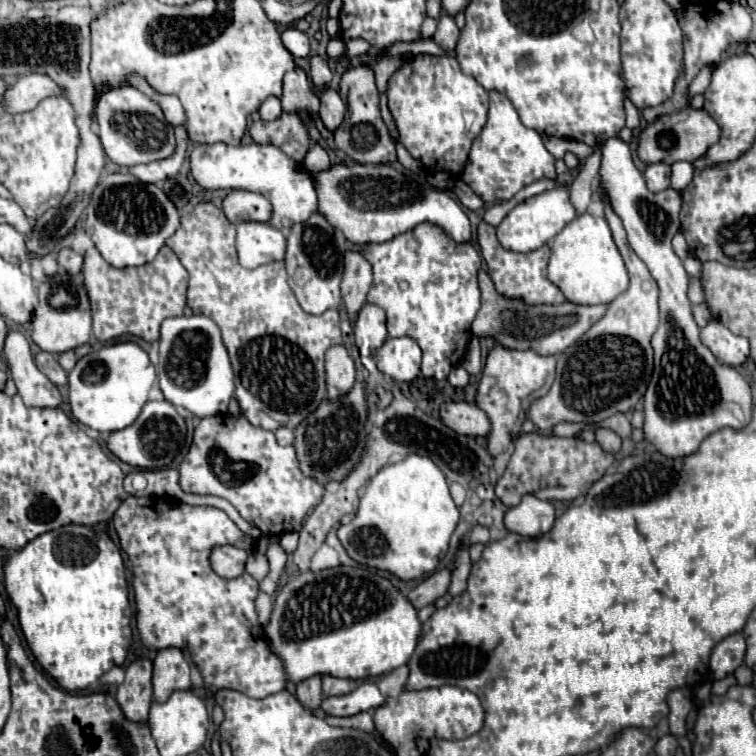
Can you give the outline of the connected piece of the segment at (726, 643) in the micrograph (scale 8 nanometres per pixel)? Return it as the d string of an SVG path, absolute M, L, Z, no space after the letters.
M734 633L722 639L720 643L716 643L716 647L712 649L712 657L710 657L712 677L724 679L726 675L734 673L734 669L742 665L744 653L746 653L746 643L744 643L742 633Z

